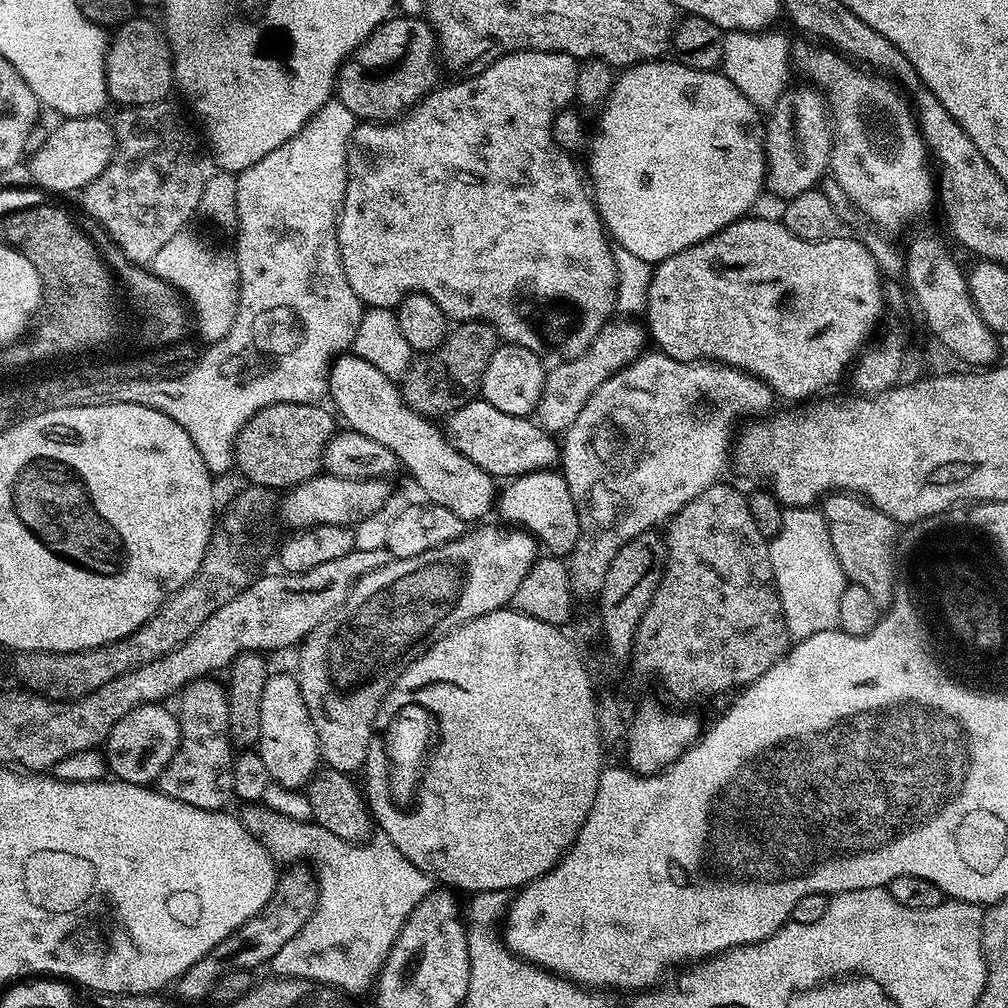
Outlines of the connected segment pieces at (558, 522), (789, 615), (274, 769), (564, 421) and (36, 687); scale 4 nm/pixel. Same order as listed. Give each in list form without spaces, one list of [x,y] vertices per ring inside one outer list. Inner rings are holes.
[[[556,470],[528,472],[511,479],[505,489],[501,489],[496,500],[496,512],[509,525],[531,532],[551,555],[561,558],[571,555],[580,537],[580,523],[573,495],[563,475]]]
[[[785,507],[782,530],[777,536],[771,537],[768,553],[789,637],[802,641],[807,636],[813,636],[819,632],[831,632],[839,629],[838,606],[842,602],[842,590],[846,587],[846,577],[838,562],[838,554],[834,554],[834,546],[830,542],[830,530],[823,511],[817,510],[815,507]]]
[[[273,671],[262,690],[262,726],[258,753],[271,779],[283,788],[303,789],[318,772],[322,760],[318,734],[306,710],[300,681],[293,673],[291,676],[288,672]]]
[[[609,322],[601,328],[599,334],[592,339],[592,345],[584,349],[583,352],[573,355],[571,358],[564,358],[557,368],[549,367],[547,369],[544,385],[542,386],[542,398],[538,398],[538,406],[534,413],[534,419],[545,432],[553,434],[563,434],[574,422],[574,418],[578,418],[578,414],[582,414],[582,406],[586,406],[586,402],[590,398],[590,394],[594,394],[594,390],[598,390],[598,386],[602,386],[602,382],[606,382],[615,372],[622,370],[626,366],[630,366],[638,357],[645,355],[644,336],[646,340],[646,332],[643,327],[640,328],[636,322],[624,322],[628,324],[615,324]]]
[[[191,581],[175,595],[168,597],[155,614],[132,635],[115,640],[104,647],[80,652],[22,652],[17,653],[12,666],[15,676],[27,691],[51,700],[77,700],[100,689],[107,682],[132,672],[146,662],[156,661],[188,641],[208,618],[206,586]]]

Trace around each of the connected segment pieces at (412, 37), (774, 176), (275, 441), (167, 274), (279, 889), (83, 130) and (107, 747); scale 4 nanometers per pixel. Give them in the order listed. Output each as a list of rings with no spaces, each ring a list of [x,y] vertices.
[[[400,14],[385,20],[376,29],[374,40],[384,47],[376,52],[376,77],[364,80],[362,65],[345,63],[341,77],[343,81],[350,82],[350,86],[337,85],[335,95],[342,106],[356,116],[357,121],[395,122],[411,112],[437,87],[436,75],[442,72],[442,68],[438,63],[436,31],[427,19]]]
[[[795,86],[789,87],[778,98],[778,102],[767,113],[766,127],[764,130],[764,162],[766,165],[766,188],[770,193],[773,192],[776,196],[784,196],[783,198],[791,198],[802,194],[806,190],[817,187],[821,182],[820,179],[825,175],[826,177],[830,172],[830,165],[832,162],[832,129],[830,127],[830,113],[828,110],[828,101],[824,99],[823,92],[816,86],[804,86],[808,88],[795,88]]]
[[[271,404],[246,424],[236,439],[235,467],[249,485],[273,490],[291,490],[321,475],[324,451],[338,428],[331,411],[314,404]]]
[[[189,234],[175,236],[152,259],[150,271],[167,284],[173,284],[194,313],[194,324],[200,327],[208,342],[224,339],[236,320],[240,302],[240,272],[231,255],[223,256],[212,248],[203,248]]]
[[[292,866],[285,872],[288,873],[277,879],[276,893],[261,912],[247,920],[237,932],[231,932],[217,948],[210,950],[210,954],[198,958],[198,962],[194,962],[194,966],[190,966],[190,970],[175,981],[174,989],[182,999],[211,997],[221,974],[246,972],[256,970],[259,964],[267,965],[274,954],[278,954],[278,950],[282,950],[282,946],[286,946],[286,942],[290,942],[290,938],[294,938],[294,934],[298,934],[298,930],[302,930],[302,926],[315,917],[320,903],[320,888],[316,885],[315,875],[304,866]]]
[[[77,116],[75,118],[64,118],[61,124],[49,134],[44,140],[44,145],[37,150],[32,158],[32,176],[37,180],[45,193],[51,192],[76,192],[94,182],[112,161],[112,155],[116,152],[116,135],[112,133],[112,124],[104,121],[100,116]]]
[[[163,703],[143,704],[126,718],[118,721],[118,726],[110,730],[108,739],[102,745],[102,755],[106,768],[115,779],[125,780],[127,784],[152,786],[159,781],[160,775],[174,758],[180,745],[180,722],[175,711],[172,712]]]

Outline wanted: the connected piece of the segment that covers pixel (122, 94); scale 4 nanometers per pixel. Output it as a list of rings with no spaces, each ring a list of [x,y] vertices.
[[[131,18],[111,33],[104,69],[109,101],[116,106],[141,108],[147,104],[167,101],[168,91],[174,88],[172,47],[161,25],[152,20]]]

